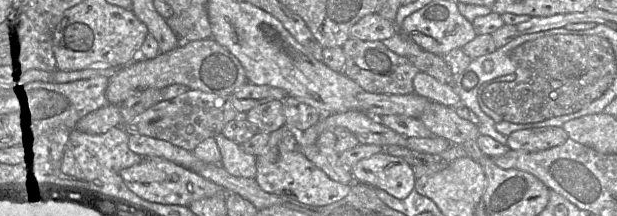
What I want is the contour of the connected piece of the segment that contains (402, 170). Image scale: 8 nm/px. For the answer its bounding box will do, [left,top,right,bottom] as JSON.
[351,151,416,199]

